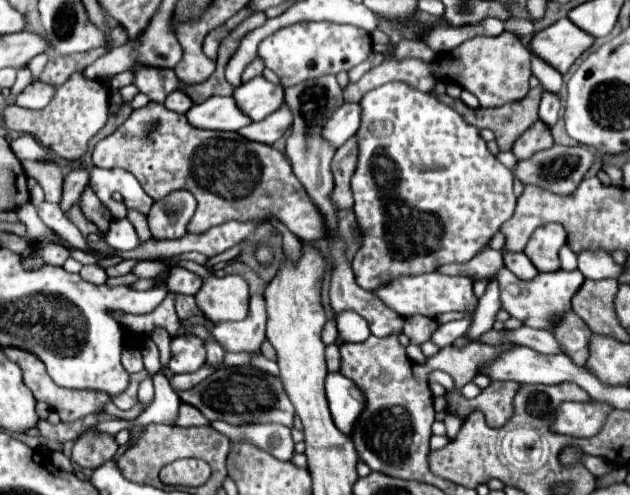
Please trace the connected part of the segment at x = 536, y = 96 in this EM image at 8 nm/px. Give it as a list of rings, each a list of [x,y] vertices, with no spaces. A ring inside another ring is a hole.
[[[540,85],[540,87],[536,87],[536,89],[530,89],[528,95],[526,95],[522,101],[506,103],[506,105],[502,105],[502,107],[488,107],[488,109],[484,109],[484,107],[472,109],[472,107],[464,105],[460,99],[452,99],[448,93],[436,93],[436,89],[432,89],[432,93],[434,93],[434,97],[438,97],[442,103],[454,107],[470,125],[476,125],[476,127],[480,127],[480,129],[492,129],[492,131],[496,133],[496,143],[498,143],[500,151],[510,151],[512,145],[514,145],[514,141],[538,121],[538,105],[540,105],[540,97],[542,97],[544,89],[542,89],[542,85]]]

